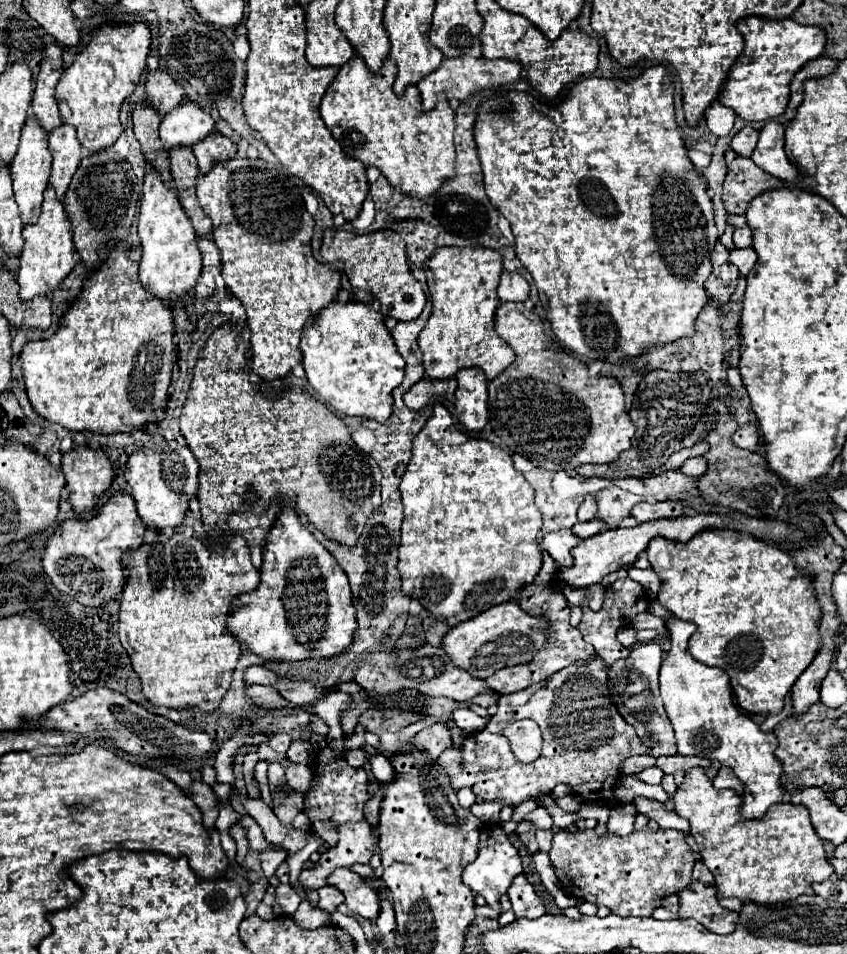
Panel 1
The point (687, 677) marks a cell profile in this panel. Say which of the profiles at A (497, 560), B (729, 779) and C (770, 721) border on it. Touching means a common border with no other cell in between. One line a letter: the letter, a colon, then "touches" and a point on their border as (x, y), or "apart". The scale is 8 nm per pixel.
A: apart
B: touches (737, 777)
C: touches (759, 726)

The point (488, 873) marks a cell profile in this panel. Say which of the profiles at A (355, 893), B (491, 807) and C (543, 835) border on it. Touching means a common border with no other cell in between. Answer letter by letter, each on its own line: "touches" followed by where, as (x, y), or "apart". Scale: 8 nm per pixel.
A: apart
B: touches (490, 822)
C: apart

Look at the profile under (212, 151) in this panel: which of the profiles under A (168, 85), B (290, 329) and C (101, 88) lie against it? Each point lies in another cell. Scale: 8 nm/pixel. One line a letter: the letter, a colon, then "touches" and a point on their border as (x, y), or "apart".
A: apart
B: touches (217, 162)
C: apart

